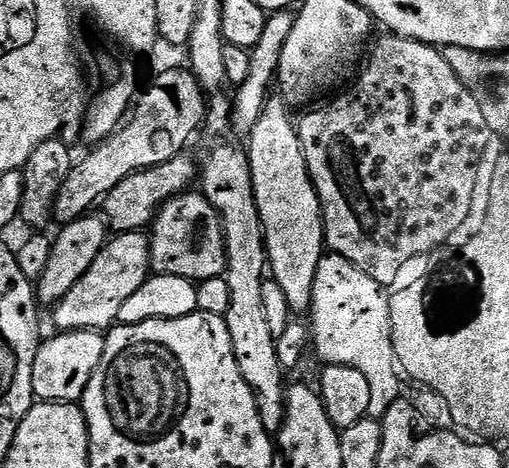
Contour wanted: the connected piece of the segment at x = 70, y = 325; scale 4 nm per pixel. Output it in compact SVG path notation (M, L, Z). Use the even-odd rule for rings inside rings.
M143 232L116 233L93 260L89 272L73 284L73 288L60 302L54 303L55 322L60 331L97 330L106 331L119 322L121 306L145 284L151 268L151 244Z

